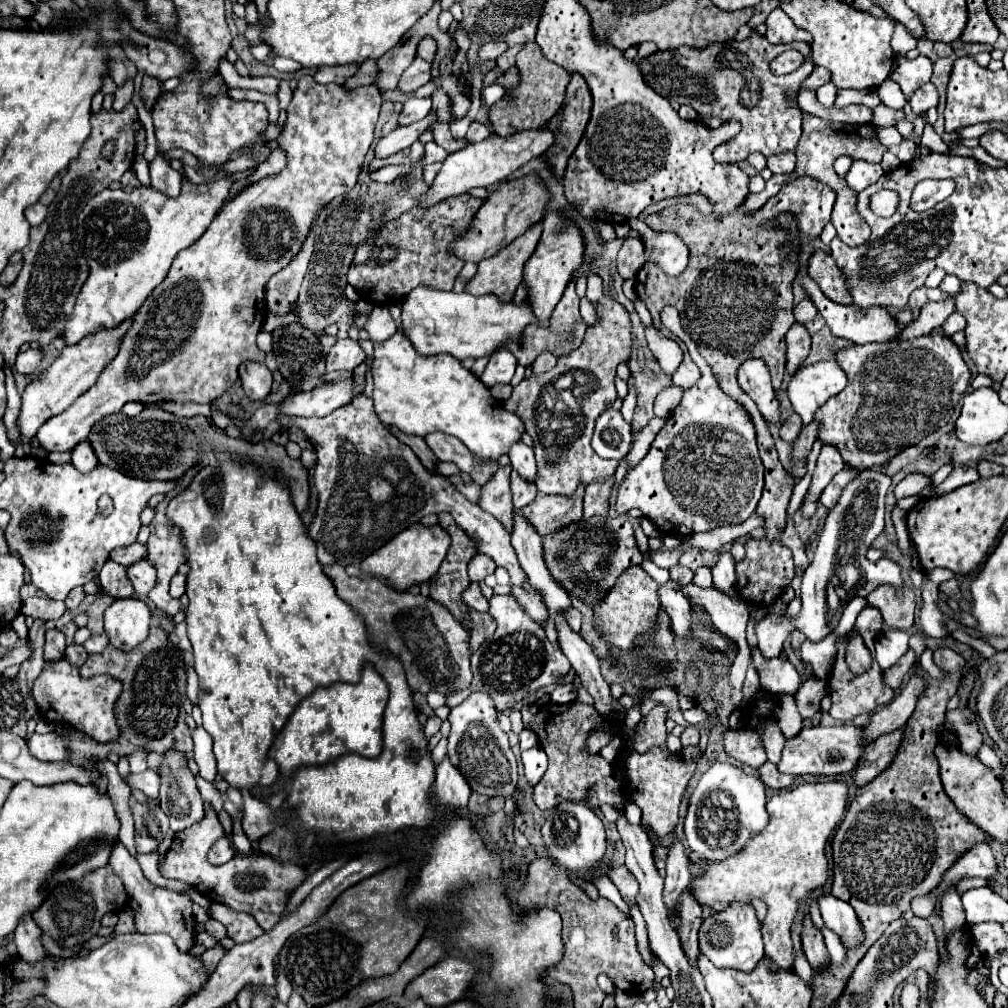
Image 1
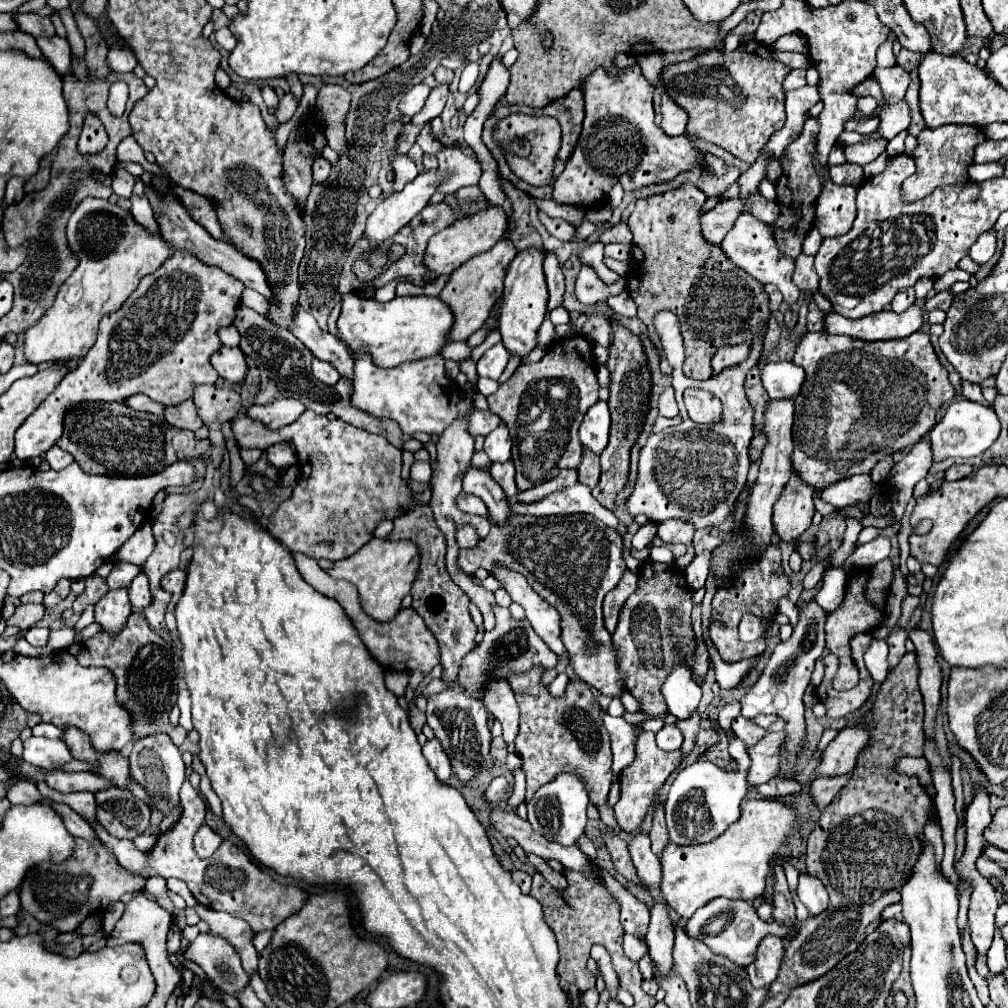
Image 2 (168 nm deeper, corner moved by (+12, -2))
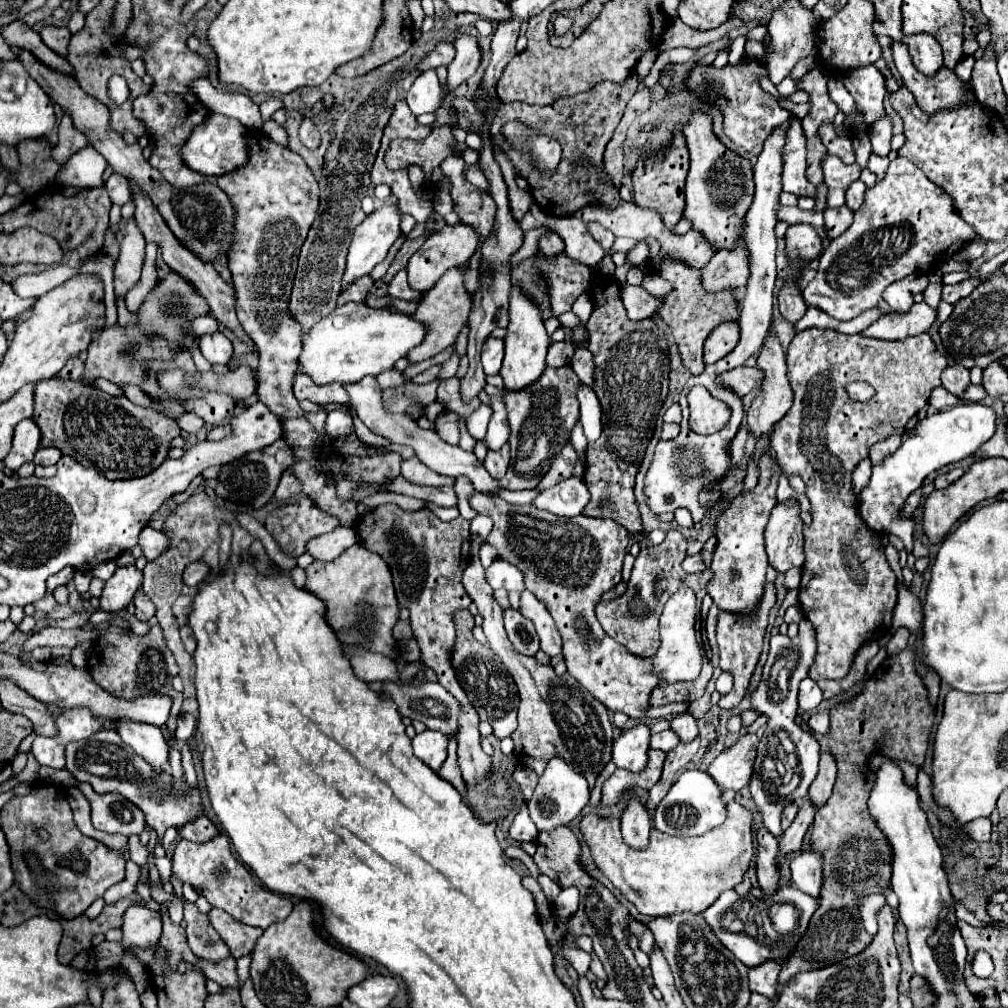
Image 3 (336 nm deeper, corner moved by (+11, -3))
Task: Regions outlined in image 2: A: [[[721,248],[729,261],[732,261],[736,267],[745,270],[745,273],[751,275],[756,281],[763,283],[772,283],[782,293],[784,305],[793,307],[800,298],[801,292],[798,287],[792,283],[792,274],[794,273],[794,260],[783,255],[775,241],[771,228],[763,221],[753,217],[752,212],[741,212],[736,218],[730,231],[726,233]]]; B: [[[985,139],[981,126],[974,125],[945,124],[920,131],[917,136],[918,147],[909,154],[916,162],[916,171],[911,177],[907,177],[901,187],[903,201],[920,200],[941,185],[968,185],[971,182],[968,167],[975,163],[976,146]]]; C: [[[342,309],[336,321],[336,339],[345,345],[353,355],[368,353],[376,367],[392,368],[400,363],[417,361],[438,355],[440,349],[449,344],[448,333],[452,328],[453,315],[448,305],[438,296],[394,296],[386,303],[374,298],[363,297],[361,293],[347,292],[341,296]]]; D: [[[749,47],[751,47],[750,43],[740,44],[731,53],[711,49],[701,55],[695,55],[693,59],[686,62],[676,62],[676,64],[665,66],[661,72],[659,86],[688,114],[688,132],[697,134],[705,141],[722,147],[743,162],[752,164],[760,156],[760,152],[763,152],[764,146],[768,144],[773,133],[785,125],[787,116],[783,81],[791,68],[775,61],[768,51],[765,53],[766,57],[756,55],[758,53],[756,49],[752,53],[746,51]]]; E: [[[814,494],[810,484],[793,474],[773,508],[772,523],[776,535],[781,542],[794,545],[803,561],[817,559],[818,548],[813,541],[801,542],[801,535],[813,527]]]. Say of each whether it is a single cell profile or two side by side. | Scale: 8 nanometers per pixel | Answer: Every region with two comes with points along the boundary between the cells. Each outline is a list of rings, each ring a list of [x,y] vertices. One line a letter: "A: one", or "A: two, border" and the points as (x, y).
A: one
B: one
C: one
D: one
E: one

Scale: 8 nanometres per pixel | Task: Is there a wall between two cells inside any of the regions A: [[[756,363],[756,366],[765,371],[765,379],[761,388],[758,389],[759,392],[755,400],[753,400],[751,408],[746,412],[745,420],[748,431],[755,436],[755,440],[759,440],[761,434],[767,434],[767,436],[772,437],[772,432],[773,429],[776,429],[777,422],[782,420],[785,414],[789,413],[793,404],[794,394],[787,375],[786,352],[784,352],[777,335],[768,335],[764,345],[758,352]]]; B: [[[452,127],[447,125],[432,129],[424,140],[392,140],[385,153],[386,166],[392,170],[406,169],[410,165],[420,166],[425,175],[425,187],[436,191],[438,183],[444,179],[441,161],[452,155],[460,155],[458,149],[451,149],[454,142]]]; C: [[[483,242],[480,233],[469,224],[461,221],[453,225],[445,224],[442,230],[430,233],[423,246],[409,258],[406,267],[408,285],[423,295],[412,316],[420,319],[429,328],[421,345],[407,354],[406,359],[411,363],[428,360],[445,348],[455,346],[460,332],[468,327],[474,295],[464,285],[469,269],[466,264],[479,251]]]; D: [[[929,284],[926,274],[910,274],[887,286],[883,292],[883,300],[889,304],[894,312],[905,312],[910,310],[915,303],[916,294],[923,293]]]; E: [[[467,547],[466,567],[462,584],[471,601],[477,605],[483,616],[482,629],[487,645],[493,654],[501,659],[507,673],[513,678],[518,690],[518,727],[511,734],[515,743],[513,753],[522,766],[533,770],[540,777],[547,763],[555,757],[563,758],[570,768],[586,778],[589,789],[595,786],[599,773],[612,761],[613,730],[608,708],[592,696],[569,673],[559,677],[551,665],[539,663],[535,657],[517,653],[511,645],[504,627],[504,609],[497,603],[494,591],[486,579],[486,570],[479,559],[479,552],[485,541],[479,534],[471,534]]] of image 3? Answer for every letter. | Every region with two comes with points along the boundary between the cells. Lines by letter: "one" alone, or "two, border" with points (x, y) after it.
A: one
B: one
C: two, border (465, 265), (450, 267), (424, 295)
D: one
E: one

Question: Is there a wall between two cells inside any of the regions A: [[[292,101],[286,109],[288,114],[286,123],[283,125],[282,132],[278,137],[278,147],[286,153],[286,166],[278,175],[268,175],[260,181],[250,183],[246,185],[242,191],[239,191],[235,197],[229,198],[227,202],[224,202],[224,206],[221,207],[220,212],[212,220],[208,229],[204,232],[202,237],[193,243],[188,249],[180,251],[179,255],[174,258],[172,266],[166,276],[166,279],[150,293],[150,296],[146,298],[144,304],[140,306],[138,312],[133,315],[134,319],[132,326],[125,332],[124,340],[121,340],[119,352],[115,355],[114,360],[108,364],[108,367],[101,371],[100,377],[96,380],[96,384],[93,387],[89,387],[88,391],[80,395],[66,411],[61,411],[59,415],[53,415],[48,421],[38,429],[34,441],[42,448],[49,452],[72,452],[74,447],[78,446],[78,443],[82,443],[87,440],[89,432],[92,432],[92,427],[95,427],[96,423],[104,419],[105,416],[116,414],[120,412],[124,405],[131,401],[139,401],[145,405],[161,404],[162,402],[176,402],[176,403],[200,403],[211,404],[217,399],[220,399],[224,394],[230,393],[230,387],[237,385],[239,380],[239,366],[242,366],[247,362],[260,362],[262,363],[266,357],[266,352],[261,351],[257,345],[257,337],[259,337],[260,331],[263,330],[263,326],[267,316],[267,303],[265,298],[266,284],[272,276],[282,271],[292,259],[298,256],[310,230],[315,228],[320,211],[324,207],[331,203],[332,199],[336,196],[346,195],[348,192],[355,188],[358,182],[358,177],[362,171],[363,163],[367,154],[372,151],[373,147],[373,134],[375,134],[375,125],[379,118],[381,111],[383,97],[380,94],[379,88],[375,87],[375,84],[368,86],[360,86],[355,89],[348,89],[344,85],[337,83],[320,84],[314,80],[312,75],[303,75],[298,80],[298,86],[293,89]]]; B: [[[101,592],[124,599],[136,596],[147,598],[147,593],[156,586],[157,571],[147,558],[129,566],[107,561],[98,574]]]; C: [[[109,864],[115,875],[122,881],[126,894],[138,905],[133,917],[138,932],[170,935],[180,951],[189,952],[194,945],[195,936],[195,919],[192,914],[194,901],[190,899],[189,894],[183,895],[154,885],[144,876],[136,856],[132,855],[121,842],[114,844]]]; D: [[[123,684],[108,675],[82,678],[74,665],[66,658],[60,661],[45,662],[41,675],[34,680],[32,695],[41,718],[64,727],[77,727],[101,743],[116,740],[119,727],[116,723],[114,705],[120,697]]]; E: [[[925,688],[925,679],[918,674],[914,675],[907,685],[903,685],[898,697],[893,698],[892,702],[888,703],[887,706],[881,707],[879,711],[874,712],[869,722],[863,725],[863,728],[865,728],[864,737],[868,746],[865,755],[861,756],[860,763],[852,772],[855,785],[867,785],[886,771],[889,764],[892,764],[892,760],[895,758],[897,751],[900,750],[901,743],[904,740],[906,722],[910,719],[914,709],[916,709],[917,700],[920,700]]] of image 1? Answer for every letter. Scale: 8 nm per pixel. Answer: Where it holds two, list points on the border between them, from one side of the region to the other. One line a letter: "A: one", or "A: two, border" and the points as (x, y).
A: one
B: two, border (126, 566), (125, 575), (131, 583), (135, 595)
C: one
D: one
E: two, border (904, 728), (900, 726), (894, 731), (887, 732), (873, 739), (868, 744)

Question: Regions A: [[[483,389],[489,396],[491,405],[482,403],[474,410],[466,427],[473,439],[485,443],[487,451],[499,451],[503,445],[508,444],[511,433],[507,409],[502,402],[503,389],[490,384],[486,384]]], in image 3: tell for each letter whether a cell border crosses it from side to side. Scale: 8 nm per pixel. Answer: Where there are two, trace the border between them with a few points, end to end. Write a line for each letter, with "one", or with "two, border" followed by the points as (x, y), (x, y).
A: two, border (489, 407), (492, 409), (492, 414), (482, 440)

